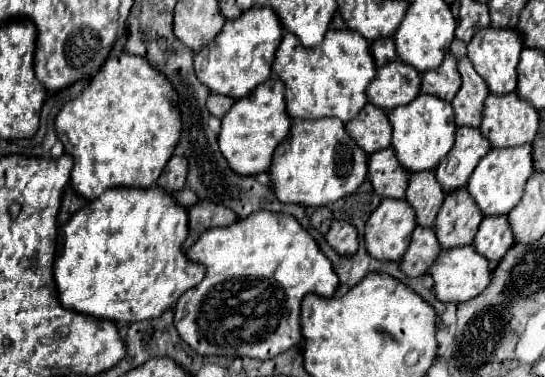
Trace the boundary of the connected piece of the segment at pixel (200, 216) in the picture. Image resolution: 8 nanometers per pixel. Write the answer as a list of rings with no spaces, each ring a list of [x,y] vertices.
[[[199,201],[197,205],[189,207],[189,235],[183,243],[183,251],[189,251],[191,245],[201,237],[203,231],[213,227],[227,227],[237,221],[237,215],[223,205],[215,205],[209,201]]]

